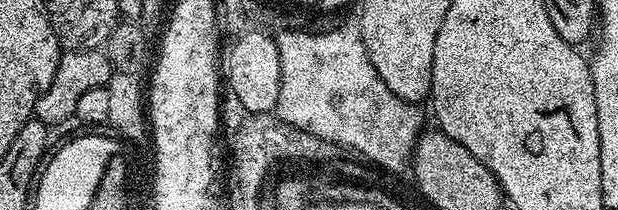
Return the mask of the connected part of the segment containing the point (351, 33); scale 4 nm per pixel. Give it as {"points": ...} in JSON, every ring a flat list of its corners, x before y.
{"points":[[352,23,332,28,329,32,284,31,277,31,274,37,282,62,282,82,274,109,275,115,298,130,311,132,319,140,327,140,329,145,345,144,345,149,348,150,364,149,368,156,383,161,383,164,392,165,392,168,396,168,396,164,400,164,404,156,411,159,416,142,425,127,424,120,420,117,421,109,390,94,390,86,386,86,382,78,378,78,378,70,374,70,370,54,366,54,359,27]]}

